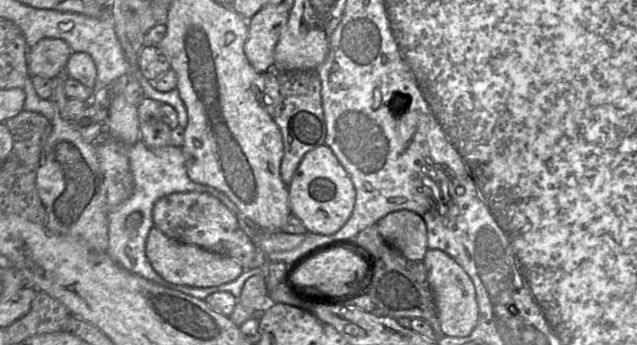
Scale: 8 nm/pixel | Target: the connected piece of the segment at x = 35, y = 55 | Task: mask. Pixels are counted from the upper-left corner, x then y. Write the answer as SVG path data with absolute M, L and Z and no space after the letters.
M44 38L27 50L26 63L31 76L53 79L65 71L72 53L69 45L62 39Z

